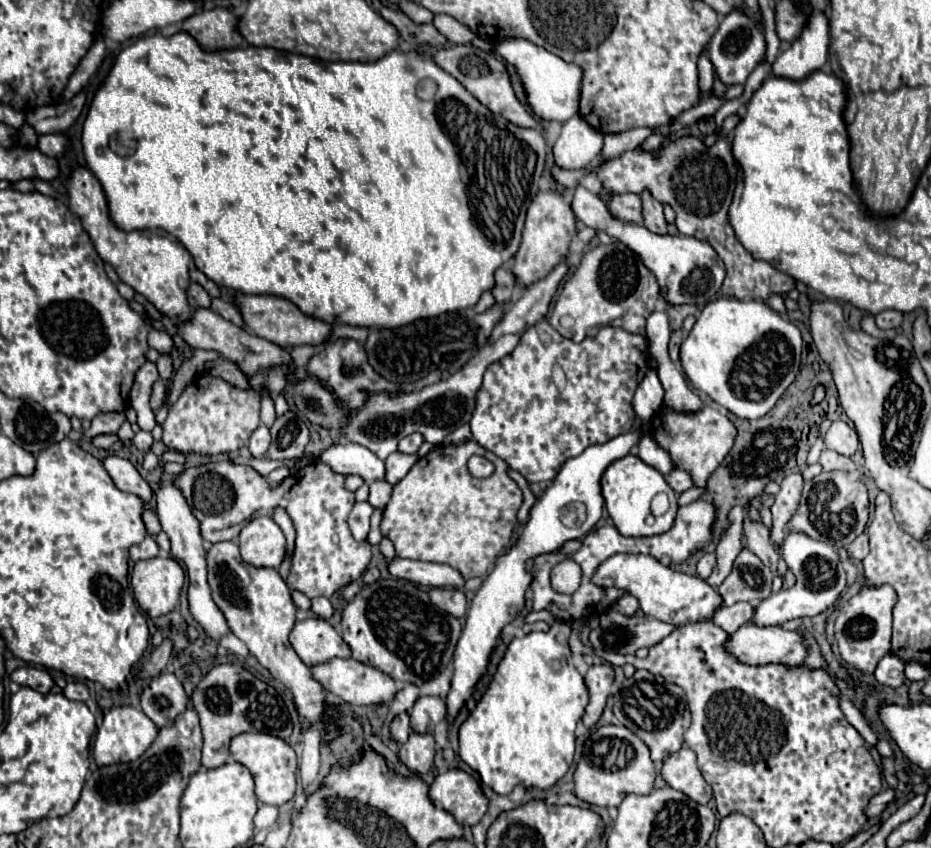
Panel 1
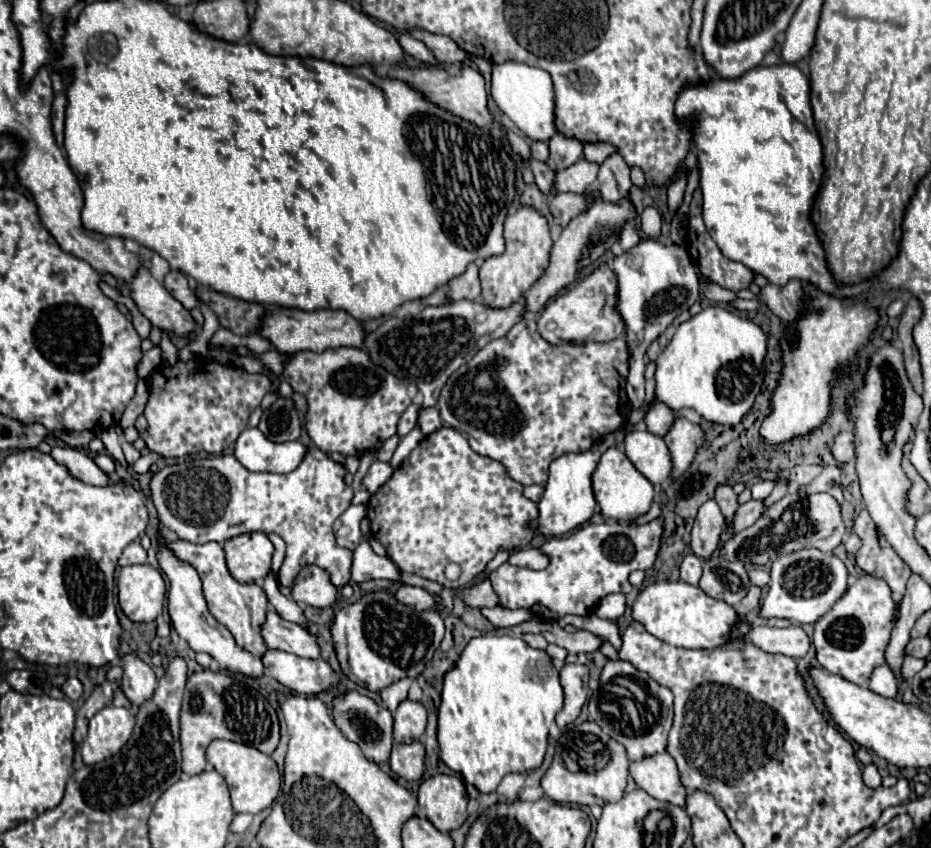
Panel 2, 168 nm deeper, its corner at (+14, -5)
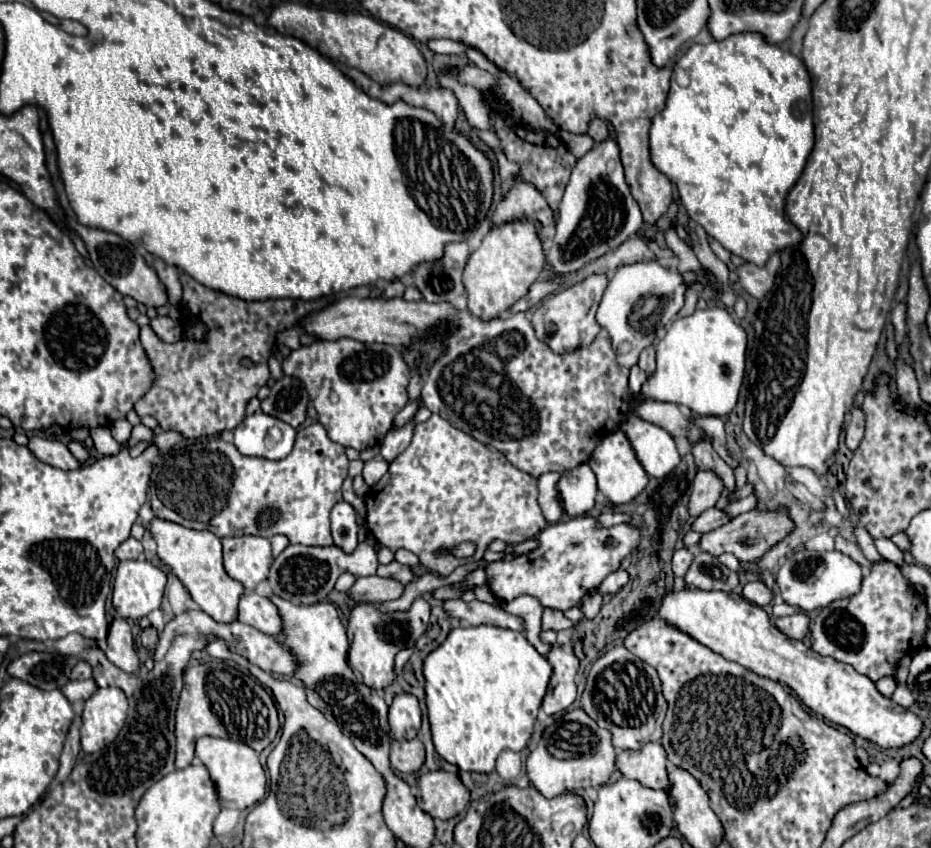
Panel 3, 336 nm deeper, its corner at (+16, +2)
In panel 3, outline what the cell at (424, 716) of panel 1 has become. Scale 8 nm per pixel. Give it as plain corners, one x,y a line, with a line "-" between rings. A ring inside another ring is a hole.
398,693
390,705
390,731
394,739
414,739
420,731
422,711
418,699
408,693

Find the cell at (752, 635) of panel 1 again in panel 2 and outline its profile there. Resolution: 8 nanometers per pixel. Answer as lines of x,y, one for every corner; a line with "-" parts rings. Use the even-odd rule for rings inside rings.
756,626
750,628
748,640
768,654
784,654
790,658
802,658
810,646
810,638
800,626
788,626
788,628

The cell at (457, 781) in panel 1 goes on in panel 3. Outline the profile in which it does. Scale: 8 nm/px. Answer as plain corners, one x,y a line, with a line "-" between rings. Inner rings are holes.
430,771
418,779
419,807
434,819
452,819
470,803
470,791
456,773

